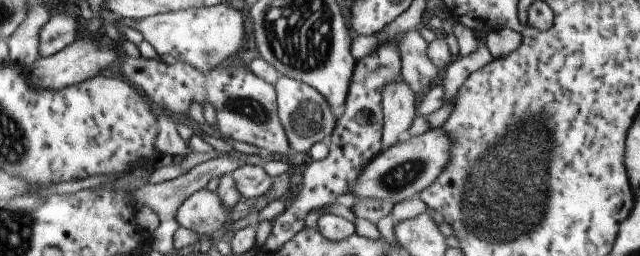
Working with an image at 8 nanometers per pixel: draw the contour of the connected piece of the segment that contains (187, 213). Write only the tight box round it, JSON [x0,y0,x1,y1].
[174,188,230,239]

